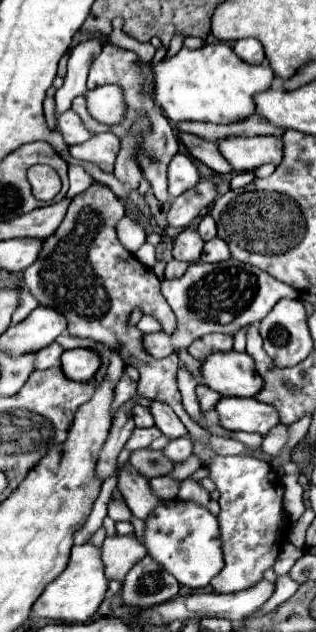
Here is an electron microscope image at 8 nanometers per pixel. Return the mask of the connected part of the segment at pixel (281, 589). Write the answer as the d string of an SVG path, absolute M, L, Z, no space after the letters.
M288 574L280 576L280 578L276 580L276 592L274 592L274 594L270 596L270 600L266 600L266 602L260 606L260 610L258 610L256 614L252 614L252 616L260 616L260 614L268 614L268 612L272 612L278 604L286 602L296 590L298 590L298 584L296 584Z

